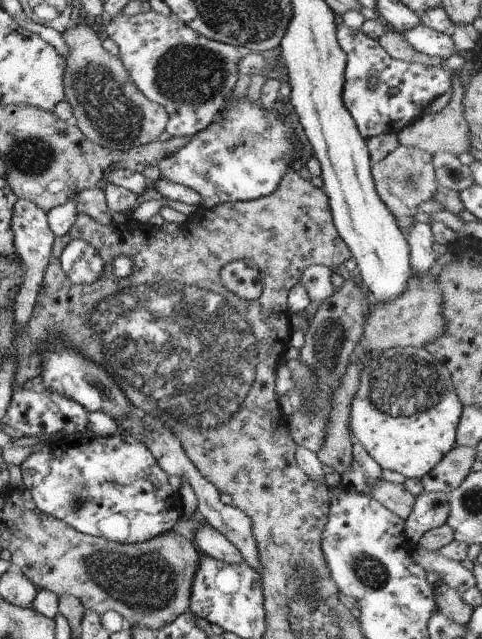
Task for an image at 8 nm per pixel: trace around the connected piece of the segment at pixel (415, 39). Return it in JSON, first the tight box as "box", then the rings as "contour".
{"box":[400,23,455,60],"contour":[[[421,23],[400,34],[415,51],[428,56],[437,56],[444,60],[455,53],[450,35],[435,31]]]}

